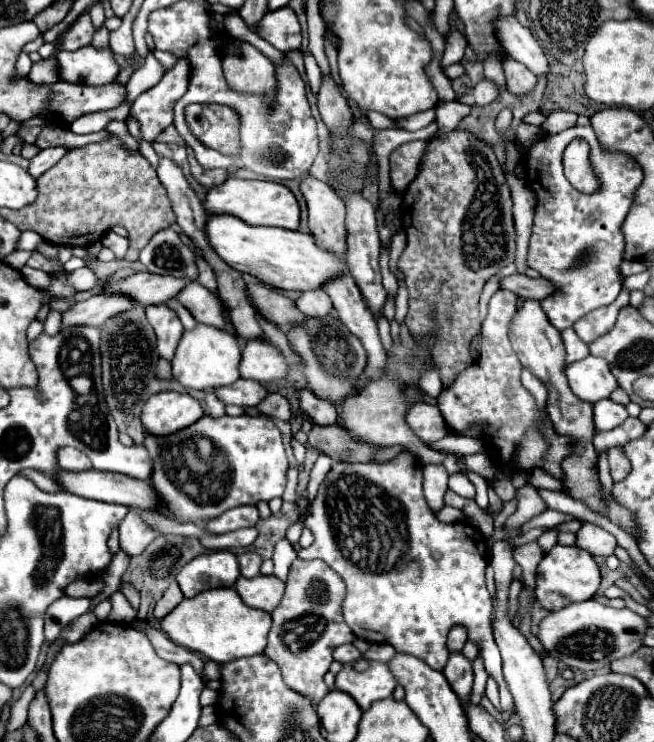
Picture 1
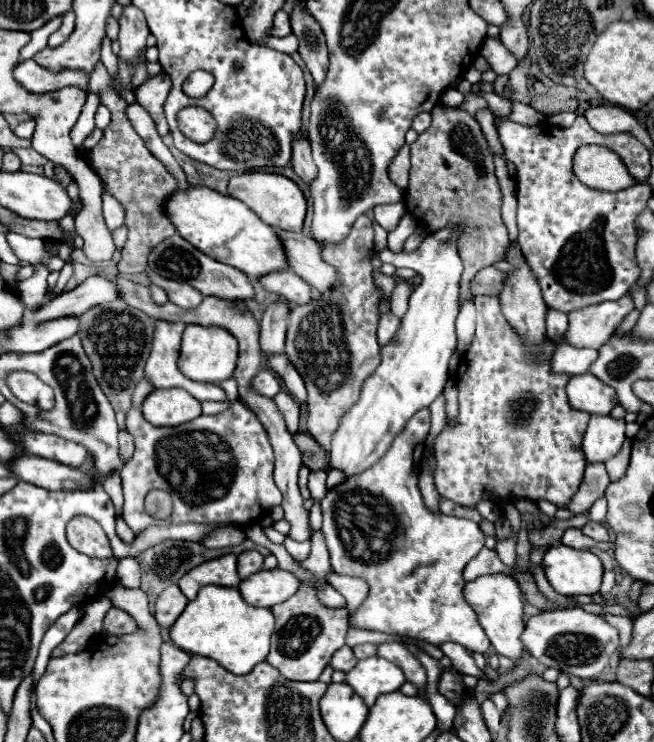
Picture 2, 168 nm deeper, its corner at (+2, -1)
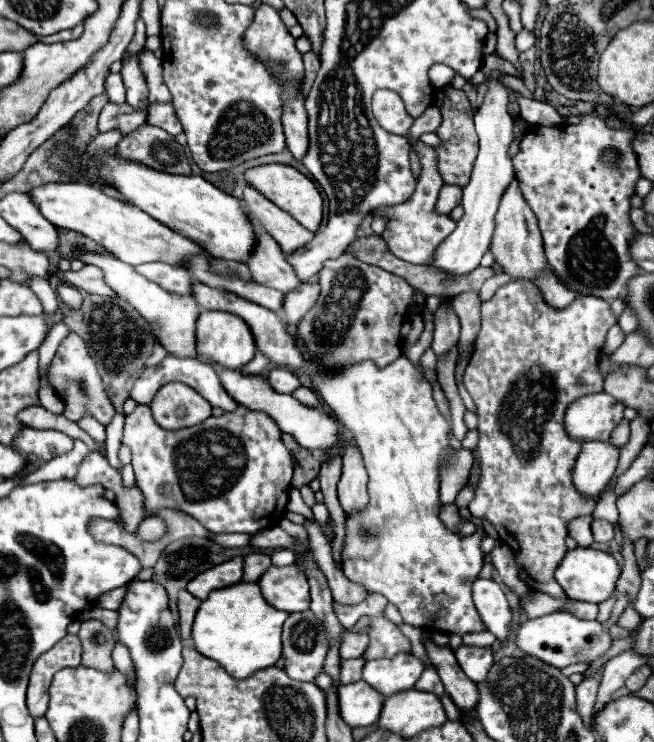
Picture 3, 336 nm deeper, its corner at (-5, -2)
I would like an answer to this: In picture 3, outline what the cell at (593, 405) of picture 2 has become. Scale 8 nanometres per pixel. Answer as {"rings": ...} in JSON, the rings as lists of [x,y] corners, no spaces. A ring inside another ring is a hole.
{"rings":[[[607,392],[587,394],[575,400],[565,414],[567,434],[575,440],[609,440],[615,424],[623,418],[625,408],[617,408],[617,400]]]}

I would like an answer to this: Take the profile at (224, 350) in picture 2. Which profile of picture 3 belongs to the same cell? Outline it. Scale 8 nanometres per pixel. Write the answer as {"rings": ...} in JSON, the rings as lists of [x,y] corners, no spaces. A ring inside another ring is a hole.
{"rings":[[[203,310],[197,318],[197,360],[213,362],[223,368],[243,368],[255,356],[255,340],[249,326],[229,312],[209,312]]]}

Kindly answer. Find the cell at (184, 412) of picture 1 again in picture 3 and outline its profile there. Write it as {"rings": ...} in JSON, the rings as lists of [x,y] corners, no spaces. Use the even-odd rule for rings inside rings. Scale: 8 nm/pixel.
{"rings":[[[171,382],[159,388],[149,406],[155,422],[167,430],[195,426],[211,416],[211,404],[181,382]]]}

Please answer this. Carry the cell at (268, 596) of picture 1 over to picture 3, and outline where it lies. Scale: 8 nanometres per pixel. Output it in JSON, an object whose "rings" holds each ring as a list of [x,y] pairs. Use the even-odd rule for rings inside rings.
{"rings":[[[271,566],[259,578],[259,586],[263,598],[277,610],[301,612],[309,608],[309,584],[305,574],[295,566]]]}

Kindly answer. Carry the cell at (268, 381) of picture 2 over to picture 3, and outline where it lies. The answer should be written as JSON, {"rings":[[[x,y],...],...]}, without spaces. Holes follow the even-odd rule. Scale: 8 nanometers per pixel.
{"rings":[[[273,368],[267,372],[267,376],[271,388],[275,388],[279,394],[291,394],[295,388],[299,388],[299,378],[287,368]]]}

